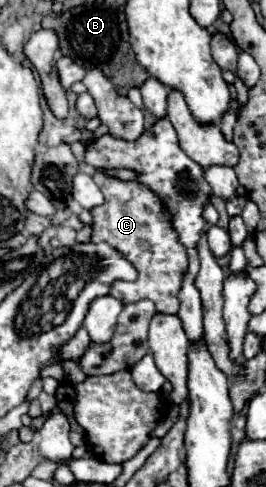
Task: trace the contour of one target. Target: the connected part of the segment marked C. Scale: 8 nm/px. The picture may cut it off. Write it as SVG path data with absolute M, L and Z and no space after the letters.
M98 170L94 172L94 180L104 194L104 204L92 210L92 242L108 242L116 250L120 250L138 270L138 278L134 282L114 282L110 288L110 296L120 298L124 304L148 298L156 304L158 312L176 314L180 306L178 290L188 266L188 256L184 254L184 248L180 246L176 232L172 230L168 212L164 210L160 198L138 182L108 178Z

